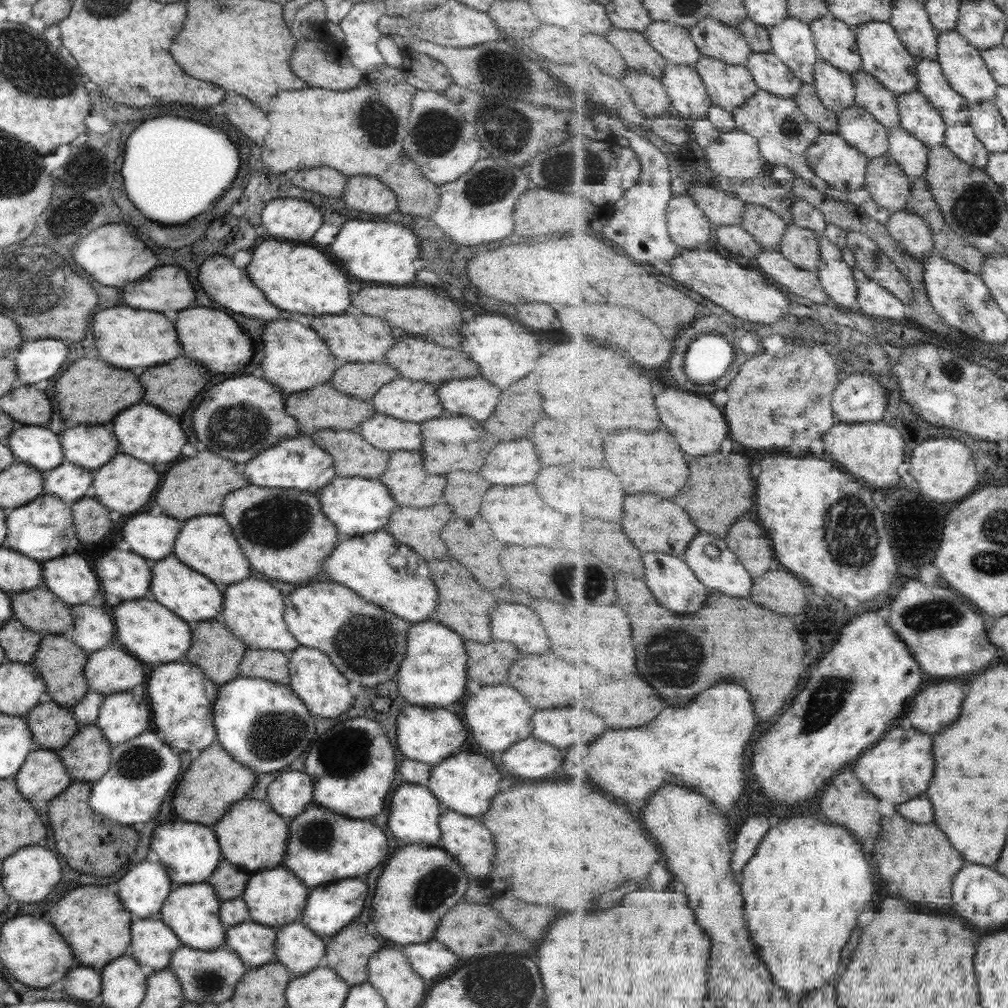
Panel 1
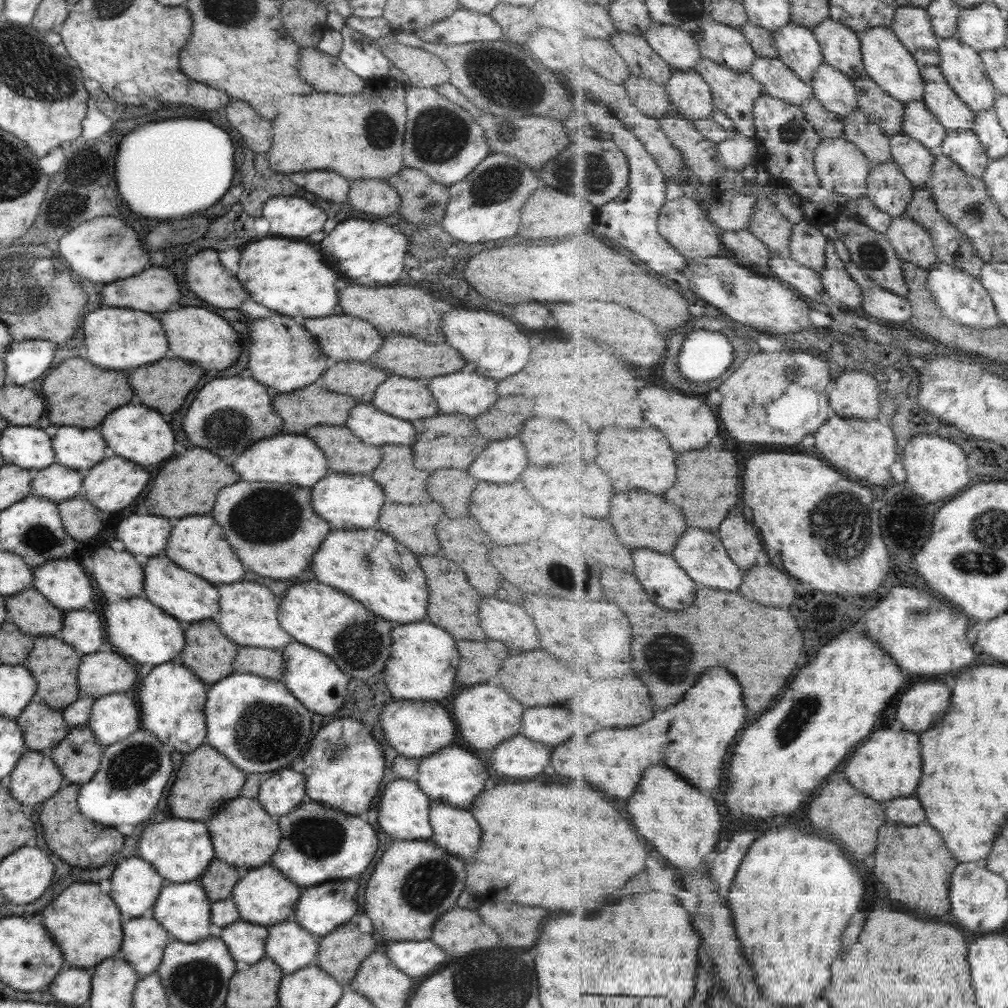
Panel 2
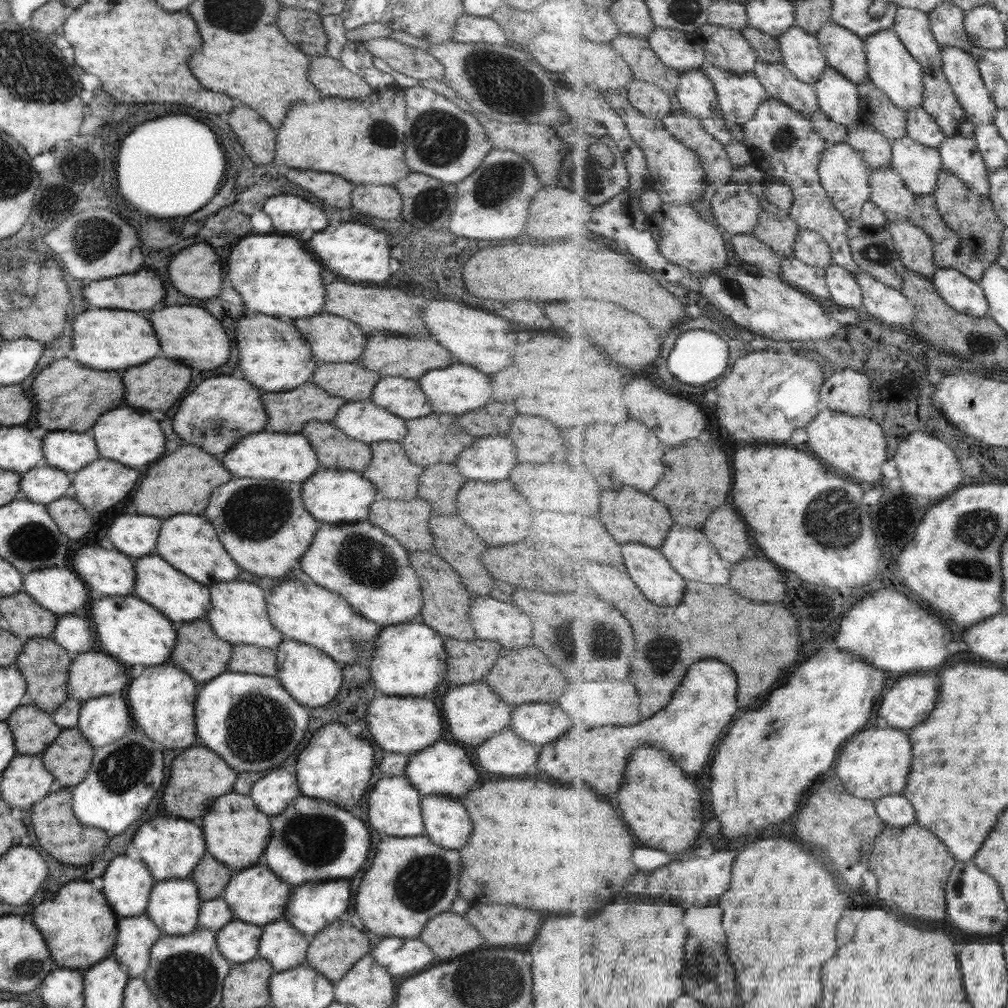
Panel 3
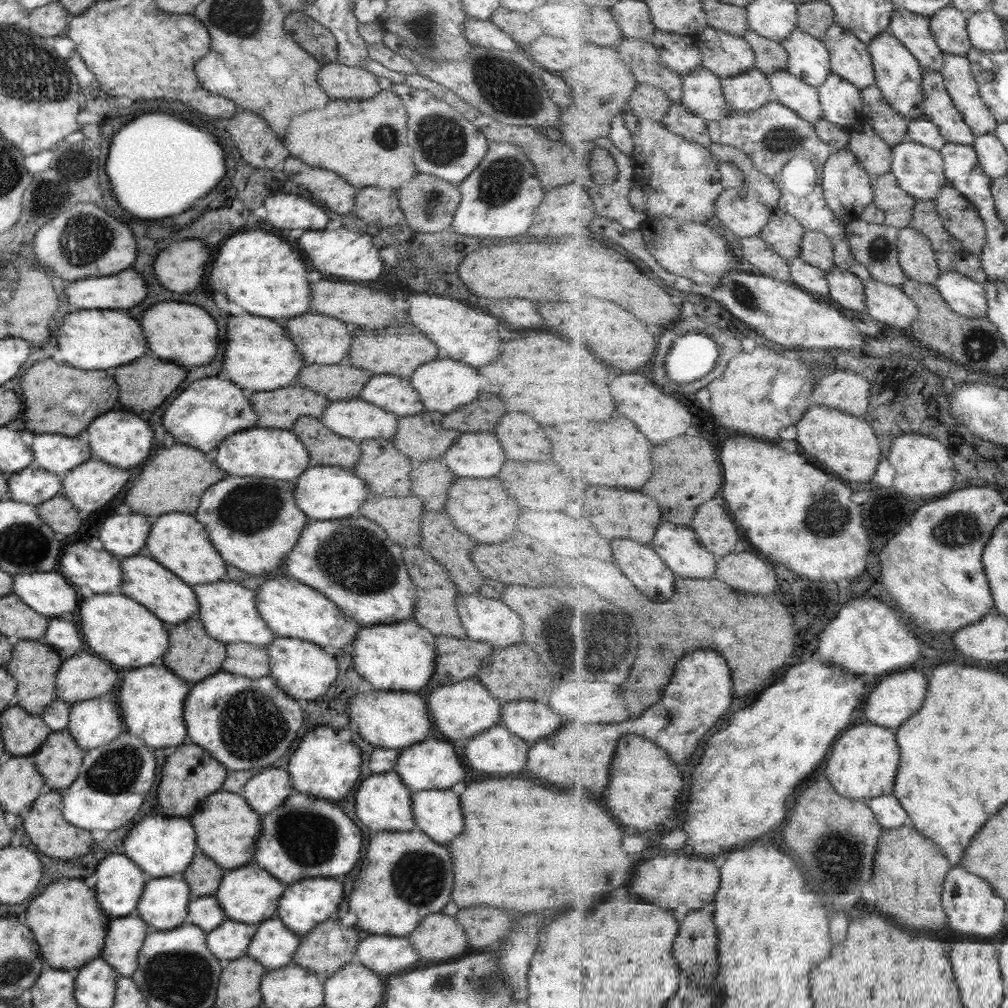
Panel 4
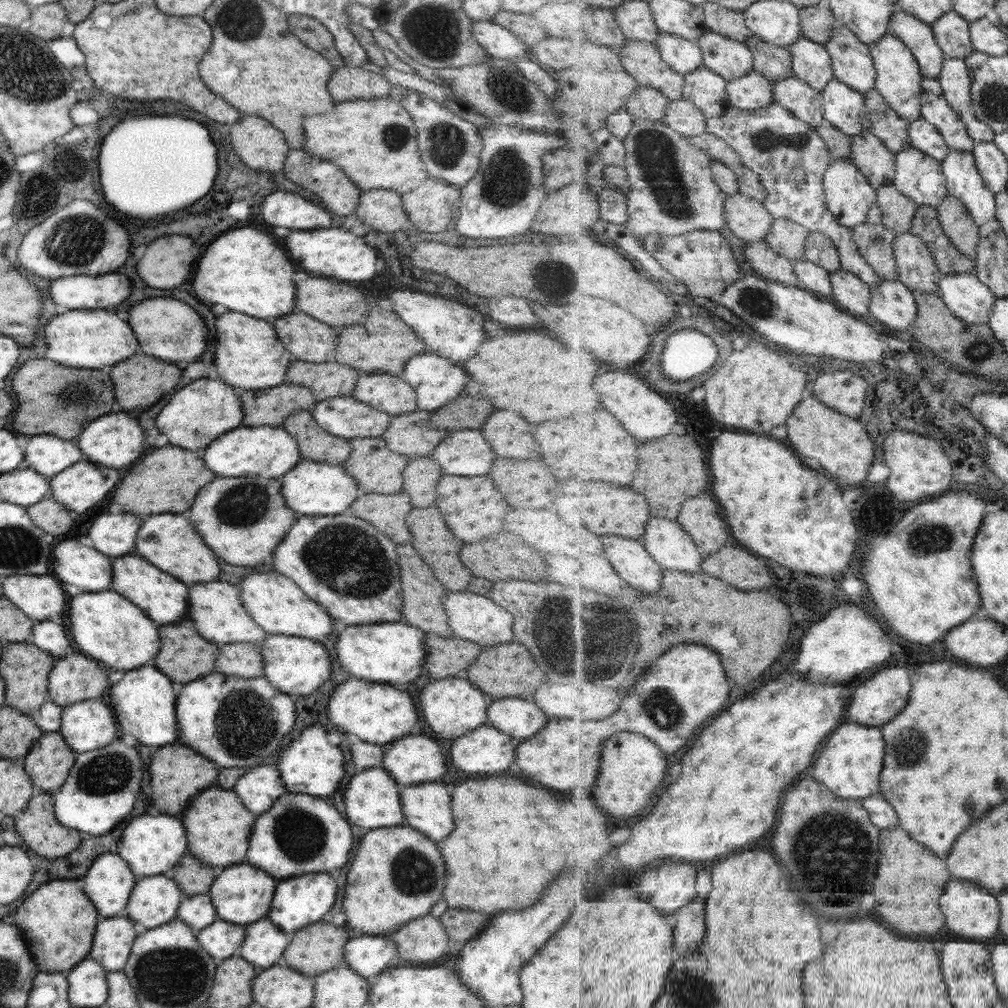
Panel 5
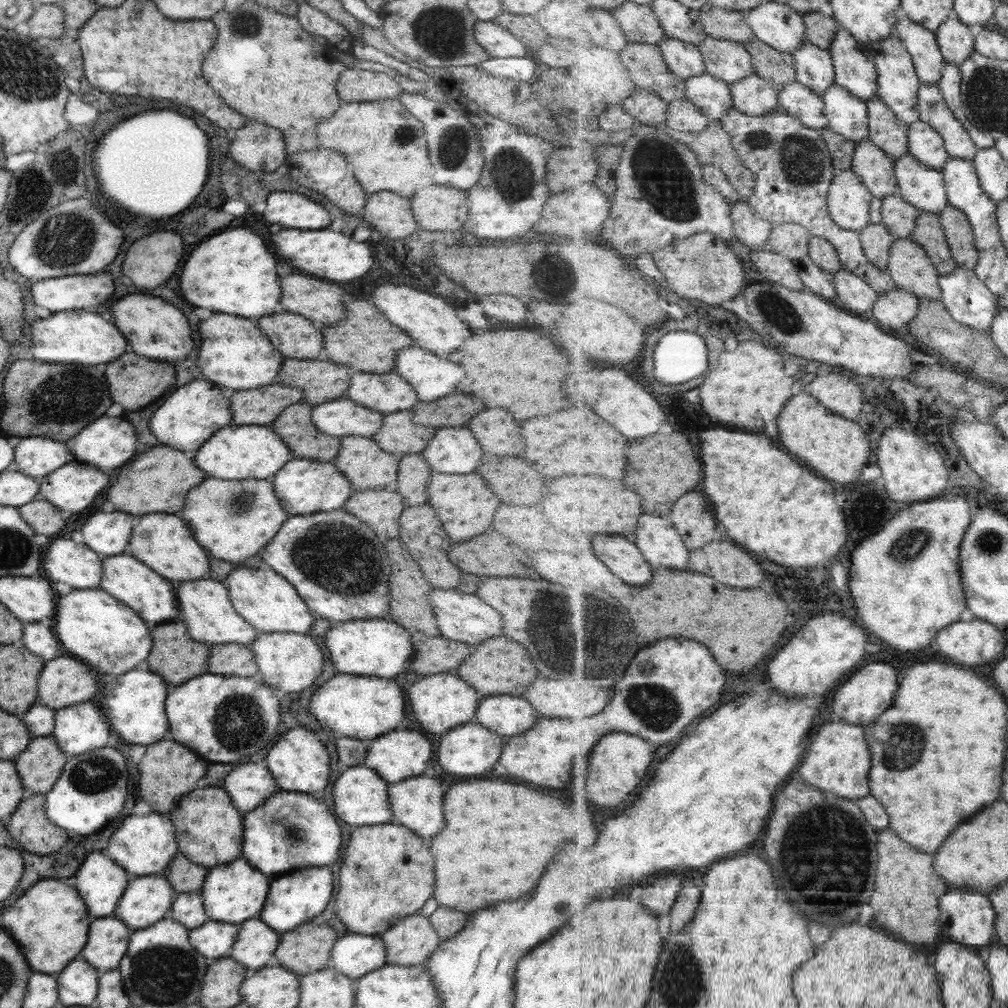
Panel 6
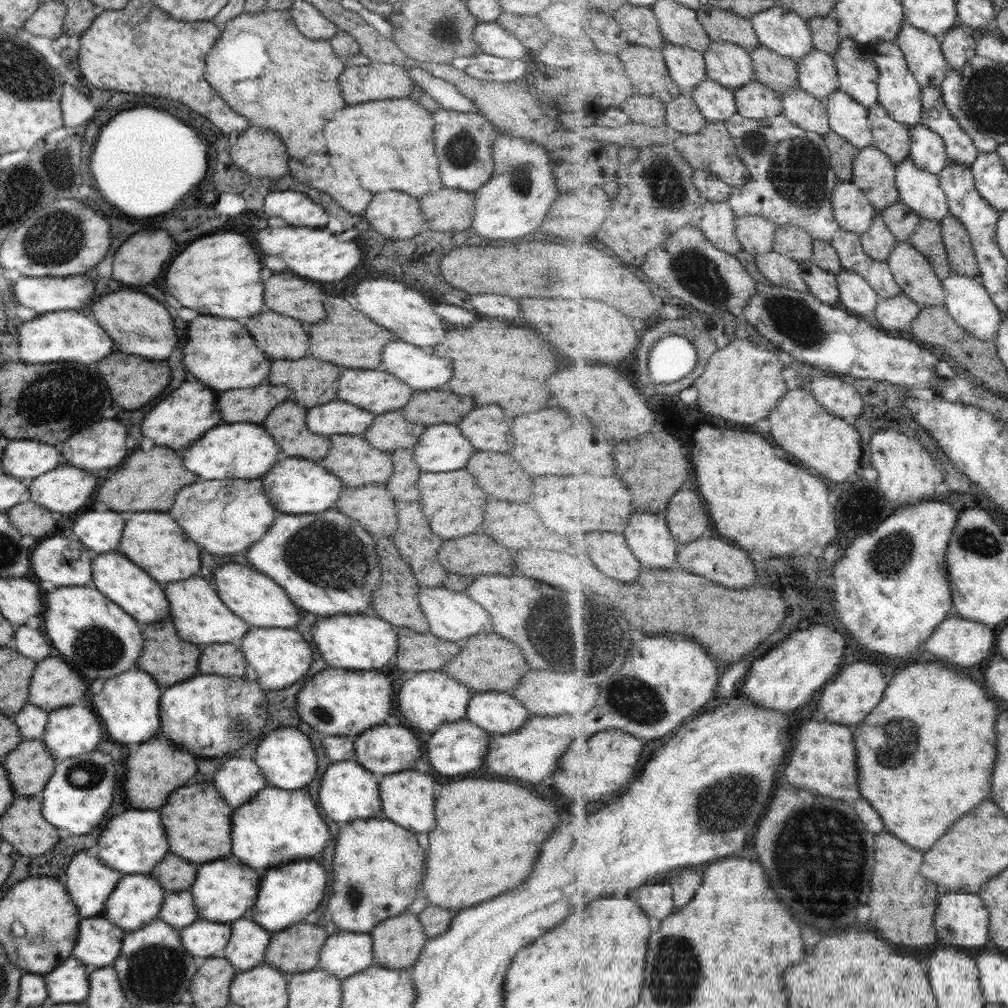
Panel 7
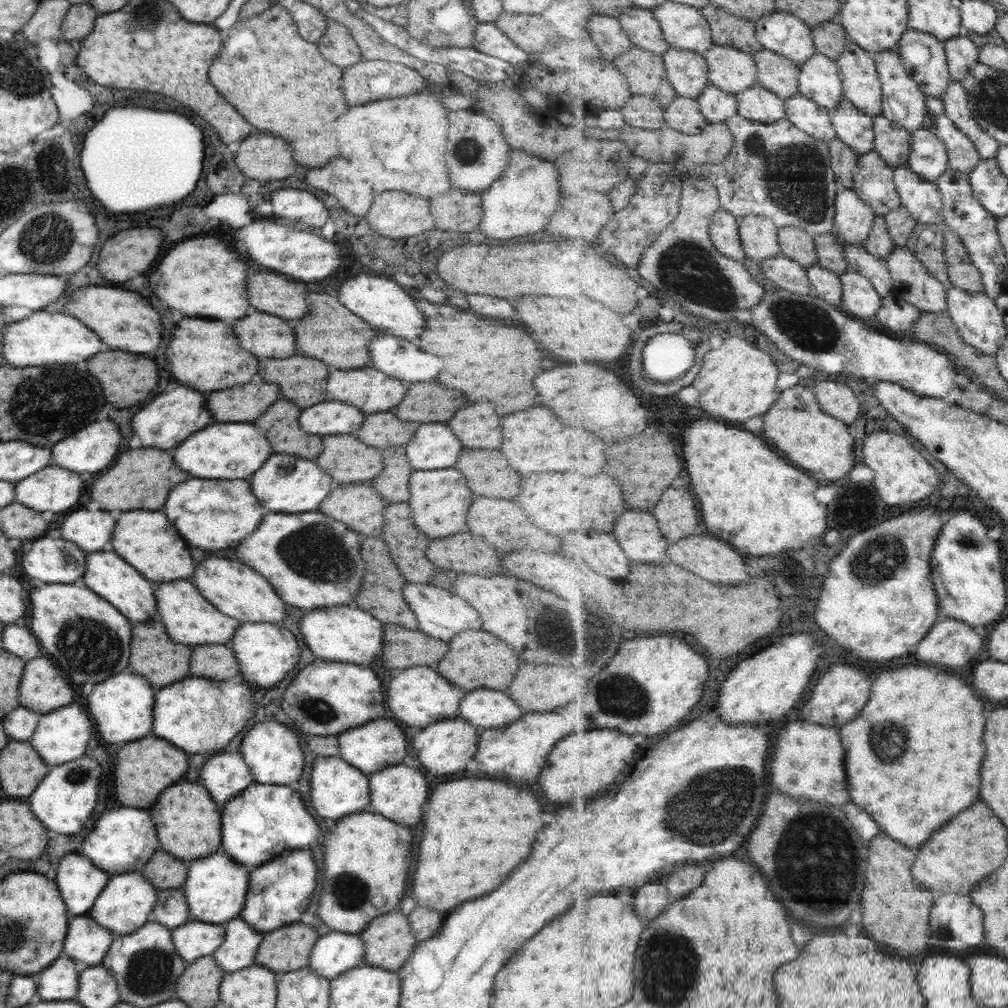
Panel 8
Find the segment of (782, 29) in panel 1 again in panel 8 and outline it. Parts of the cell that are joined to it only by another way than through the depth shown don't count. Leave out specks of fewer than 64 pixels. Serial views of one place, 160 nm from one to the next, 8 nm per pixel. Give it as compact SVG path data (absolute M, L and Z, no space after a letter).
M817 52L807 63L800 65L800 92L832 111L844 99L844 80L837 61Z

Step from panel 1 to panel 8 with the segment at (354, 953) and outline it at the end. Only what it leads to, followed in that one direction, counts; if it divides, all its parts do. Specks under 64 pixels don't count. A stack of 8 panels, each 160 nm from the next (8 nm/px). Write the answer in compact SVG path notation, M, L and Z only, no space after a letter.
M297 923L263 933L255 949L253 964L276 974L307 967L310 948L320 933L321 930Z

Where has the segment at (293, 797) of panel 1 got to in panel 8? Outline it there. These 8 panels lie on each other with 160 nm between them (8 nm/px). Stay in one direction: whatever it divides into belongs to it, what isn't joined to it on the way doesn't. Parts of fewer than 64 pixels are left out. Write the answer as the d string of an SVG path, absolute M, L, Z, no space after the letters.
M217 752L211 754L202 766L199 776L211 800L217 804L217 810L253 782L240 754Z

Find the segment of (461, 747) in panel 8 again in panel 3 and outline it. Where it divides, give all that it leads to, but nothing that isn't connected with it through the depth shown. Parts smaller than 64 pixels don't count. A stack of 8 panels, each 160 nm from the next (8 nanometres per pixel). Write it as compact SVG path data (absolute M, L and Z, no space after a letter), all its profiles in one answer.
M502 730L471 749L471 757L480 772L521 776L535 764L537 748L517 738L513 732Z

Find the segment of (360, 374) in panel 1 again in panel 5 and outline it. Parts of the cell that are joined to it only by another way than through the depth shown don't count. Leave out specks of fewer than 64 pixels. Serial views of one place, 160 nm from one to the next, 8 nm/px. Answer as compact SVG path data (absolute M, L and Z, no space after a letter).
M291 362L285 380L299 384L311 390L315 402L336 396L346 396L353 390L359 372L345 368L341 364L309 364L309 362Z

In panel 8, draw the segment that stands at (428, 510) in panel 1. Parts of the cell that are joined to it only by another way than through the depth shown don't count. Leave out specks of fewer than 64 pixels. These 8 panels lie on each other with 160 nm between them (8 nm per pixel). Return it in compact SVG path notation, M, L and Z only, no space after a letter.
M371 482L341 484L321 500L317 511L337 522L343 522L347 529L361 537L379 537L383 531L382 498Z

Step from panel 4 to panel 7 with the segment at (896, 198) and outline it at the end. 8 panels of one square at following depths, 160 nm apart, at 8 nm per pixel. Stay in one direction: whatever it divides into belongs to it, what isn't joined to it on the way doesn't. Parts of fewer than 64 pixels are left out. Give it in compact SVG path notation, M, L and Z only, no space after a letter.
M900 201L881 211L881 215L899 241L907 241L917 230L920 217L909 205Z

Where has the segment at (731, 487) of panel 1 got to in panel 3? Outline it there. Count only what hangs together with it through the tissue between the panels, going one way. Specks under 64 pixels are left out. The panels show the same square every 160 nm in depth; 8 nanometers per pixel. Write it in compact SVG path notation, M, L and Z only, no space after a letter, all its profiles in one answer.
M687 440L665 454L665 466L669 468L665 480L661 480L659 488L651 490L651 496L669 506L677 524L703 529L709 518L705 514L707 512L711 514L729 498L731 492L729 456L701 440Z

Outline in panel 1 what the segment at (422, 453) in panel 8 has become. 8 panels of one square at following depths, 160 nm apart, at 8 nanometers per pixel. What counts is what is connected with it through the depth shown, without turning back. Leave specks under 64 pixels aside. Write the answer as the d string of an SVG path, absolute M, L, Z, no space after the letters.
M525 438L497 444L481 466L481 476L499 486L513 486L531 482L539 470L533 444Z

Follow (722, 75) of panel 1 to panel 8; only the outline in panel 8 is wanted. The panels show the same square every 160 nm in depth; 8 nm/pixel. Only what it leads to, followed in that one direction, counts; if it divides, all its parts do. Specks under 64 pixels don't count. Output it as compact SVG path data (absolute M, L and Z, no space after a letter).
M761 84L740 92L737 98L738 114L749 120L771 124L788 116L786 101Z

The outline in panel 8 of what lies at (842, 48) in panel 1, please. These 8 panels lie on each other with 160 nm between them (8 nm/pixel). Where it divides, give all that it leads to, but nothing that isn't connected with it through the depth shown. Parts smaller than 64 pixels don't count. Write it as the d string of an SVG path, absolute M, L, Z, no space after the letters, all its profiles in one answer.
M848 40L845 53L836 61L844 80L844 96L869 116L881 115L884 93L873 54Z

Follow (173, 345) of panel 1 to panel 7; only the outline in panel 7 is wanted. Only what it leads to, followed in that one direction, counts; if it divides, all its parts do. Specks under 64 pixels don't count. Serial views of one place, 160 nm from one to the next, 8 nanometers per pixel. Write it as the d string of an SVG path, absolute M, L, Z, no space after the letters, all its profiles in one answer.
M75 310L47 312L41 316L35 316L29 322L19 324L17 340L19 340L17 358L27 364L47 364L55 360L57 362L71 360L71 356L79 364L89 364L89 362L97 362L103 356L107 356L113 348L109 336L103 332L103 329L96 322L85 318L83 314Z

